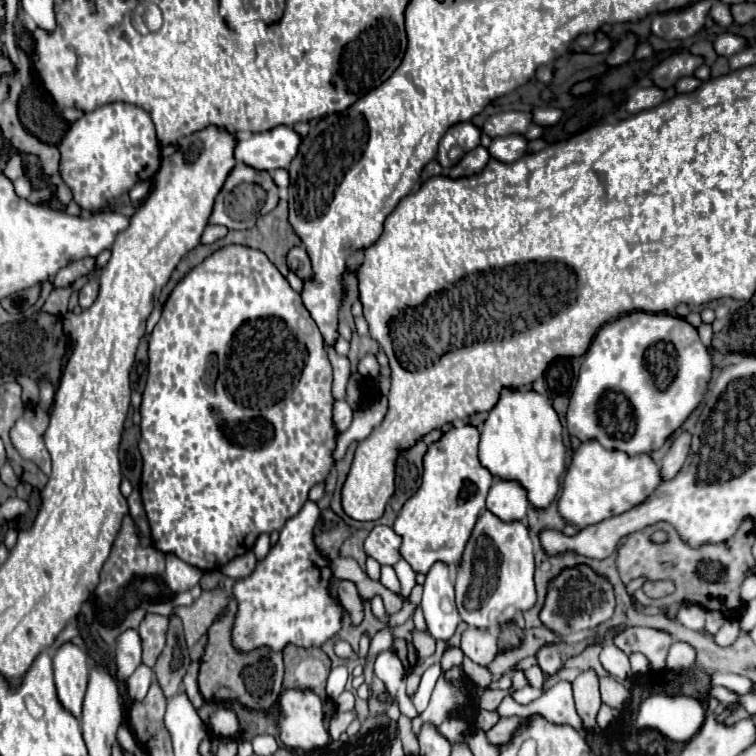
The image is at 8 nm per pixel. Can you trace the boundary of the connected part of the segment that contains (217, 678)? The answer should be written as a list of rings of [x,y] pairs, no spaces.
[[[230,603],[228,615],[220,621],[214,621],[208,629],[208,645],[200,661],[200,675],[198,675],[200,691],[206,701],[238,701],[244,709],[274,709],[282,693],[282,675],[284,675],[282,653],[280,651],[274,653],[272,649],[254,649],[254,653],[242,653],[234,649],[230,637],[230,629],[234,625],[234,613],[236,613],[236,603]]]

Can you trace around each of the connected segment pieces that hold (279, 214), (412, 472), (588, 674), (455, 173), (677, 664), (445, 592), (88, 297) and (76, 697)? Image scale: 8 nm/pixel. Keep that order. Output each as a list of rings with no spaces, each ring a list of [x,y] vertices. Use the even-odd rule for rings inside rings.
[[[282,199],[274,211],[258,217],[258,221],[252,229],[230,231],[214,247],[218,249],[218,247],[224,247],[224,245],[232,245],[232,243],[236,243],[236,245],[240,243],[240,245],[246,245],[246,247],[252,247],[252,249],[260,249],[278,267],[278,271],[282,275],[286,275],[288,273],[286,253],[292,247],[300,245],[298,235],[294,233],[292,225],[288,223],[286,199]]]
[[[418,441],[412,449],[402,451],[398,457],[396,493],[390,499],[390,505],[396,513],[418,491],[418,487],[422,483],[422,457],[424,457],[426,449],[428,449],[428,445],[424,441]]]
[[[594,669],[582,671],[572,681],[572,691],[574,691],[574,701],[576,701],[576,711],[580,713],[584,727],[600,731],[596,725],[596,713],[598,713],[602,701],[600,701],[600,691],[598,691],[596,671]]]
[[[478,145],[470,153],[466,153],[466,157],[462,157],[462,161],[458,161],[458,165],[454,165],[448,175],[458,179],[458,177],[470,177],[474,173],[480,173],[486,167],[488,159],[490,159],[488,151],[482,145]]]
[[[676,642],[668,652],[666,665],[673,671],[685,671],[694,666],[696,661],[696,652],[687,643]]]
[[[432,565],[426,575],[420,605],[428,623],[428,633],[434,639],[450,639],[456,633],[460,615],[454,603],[454,581],[448,565]]]
[[[90,279],[82,289],[80,289],[80,307],[88,309],[98,297],[98,281]]]
[[[64,643],[52,657],[54,683],[60,705],[80,719],[82,701],[88,685],[88,657],[72,643]]]

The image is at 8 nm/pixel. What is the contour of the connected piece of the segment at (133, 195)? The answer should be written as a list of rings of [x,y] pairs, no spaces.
[[[140,181],[140,183],[136,183],[136,185],[130,189],[130,199],[132,199],[132,201],[142,201],[142,199],[146,199],[146,195],[148,195],[148,185],[150,185],[150,181]]]

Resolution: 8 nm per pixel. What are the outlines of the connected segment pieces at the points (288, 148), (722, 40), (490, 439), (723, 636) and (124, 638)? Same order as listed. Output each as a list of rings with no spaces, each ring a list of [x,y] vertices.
[[[276,127],[264,133],[242,133],[236,137],[234,159],[258,171],[286,169],[298,153],[300,135],[290,127]]]
[[[724,33],[714,39],[714,51],[722,57],[730,57],[736,51],[740,51],[742,47],[744,47],[744,39],[738,35],[732,35],[732,33]]]
[[[504,389],[496,407],[480,429],[480,463],[502,481],[518,481],[526,489],[532,509],[546,509],[560,489],[566,445],[562,425],[546,395],[536,391]]]
[[[728,619],[718,633],[714,633],[715,642],[720,643],[723,647],[730,646],[734,641],[736,641],[736,635],[738,635],[738,625],[734,619]]]
[[[128,629],[116,641],[116,663],[118,663],[118,679],[124,683],[128,675],[142,663],[142,647],[138,631]]]

